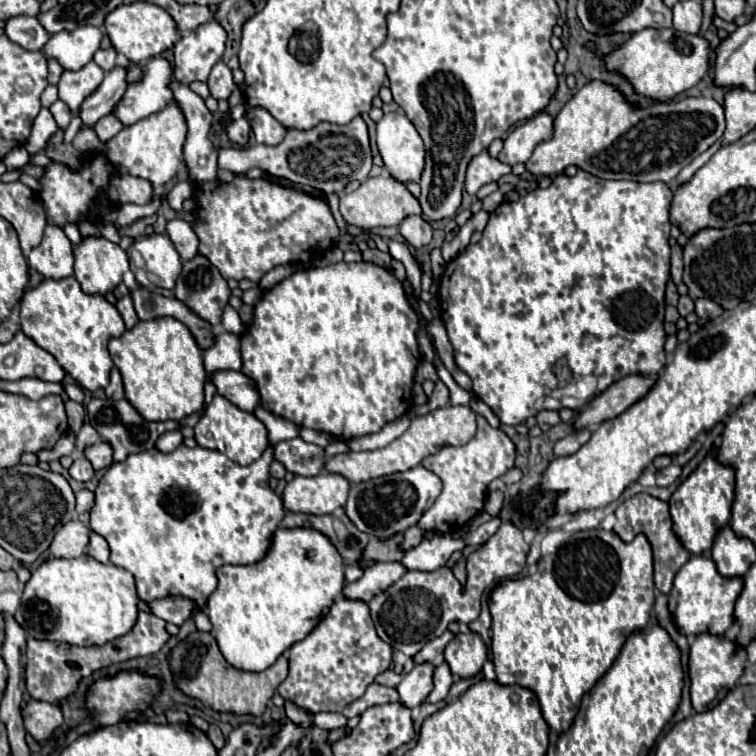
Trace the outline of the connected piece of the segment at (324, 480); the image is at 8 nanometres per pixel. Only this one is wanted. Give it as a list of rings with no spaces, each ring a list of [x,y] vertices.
[[[320,472],[318,476],[294,476],[282,494],[284,508],[302,514],[332,514],[348,498],[348,480],[340,474]]]

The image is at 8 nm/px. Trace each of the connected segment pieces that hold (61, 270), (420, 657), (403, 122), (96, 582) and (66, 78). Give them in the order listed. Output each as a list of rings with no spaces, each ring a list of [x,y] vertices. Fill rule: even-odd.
[[[48,224],[44,230],[42,242],[30,252],[28,256],[30,268],[40,272],[44,278],[68,278],[74,274],[72,264],[74,264],[74,254],[72,254],[72,244],[66,238],[66,234]]]
[[[444,632],[442,636],[434,638],[434,640],[428,640],[420,652],[416,652],[412,656],[414,664],[422,664],[422,662],[438,662],[442,658],[442,652],[444,652],[444,646],[454,638],[452,632]]]
[[[402,110],[388,112],[378,122],[378,150],[386,170],[400,182],[418,182],[424,170],[424,144]]]
[[[82,554],[72,560],[48,558],[44,560],[36,572],[32,572],[30,580],[24,586],[20,608],[16,610],[16,622],[36,640],[52,640],[66,642],[74,646],[102,646],[118,636],[130,632],[136,624],[138,616],[138,596],[134,586],[134,576],[114,564],[100,564],[88,554]]]
[[[88,62],[78,72],[66,70],[58,84],[60,100],[64,100],[70,106],[72,114],[78,114],[82,100],[86,100],[86,96],[90,96],[90,92],[94,92],[94,88],[98,88],[102,80],[104,80],[104,72],[94,62]]]

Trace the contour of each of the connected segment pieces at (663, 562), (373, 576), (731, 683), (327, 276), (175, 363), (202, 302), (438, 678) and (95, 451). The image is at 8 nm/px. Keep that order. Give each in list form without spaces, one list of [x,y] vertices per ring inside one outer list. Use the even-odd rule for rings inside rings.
[[[636,494],[628,500],[624,500],[618,508],[616,508],[616,526],[614,532],[624,540],[630,542],[636,534],[646,534],[646,538],[652,544],[654,550],[654,584],[660,592],[668,594],[674,582],[676,572],[682,568],[682,564],[690,558],[690,552],[686,552],[686,548],[682,548],[682,542],[678,540],[678,536],[674,536],[672,530],[672,518],[668,512],[668,504],[664,500],[658,500],[650,494]]]
[[[376,562],[374,566],[368,566],[364,570],[360,580],[352,584],[344,584],[342,594],[350,600],[362,600],[368,604],[376,594],[384,592],[404,574],[406,574],[406,568],[400,562]]]
[[[714,634],[694,636],[694,640],[690,642],[690,696],[692,696],[694,710],[696,712],[708,710],[720,686],[722,686],[722,696],[728,690],[732,690],[744,672],[744,664],[746,664],[746,650],[734,640],[728,640],[726,636],[714,636]]]
[[[338,262],[338,264],[326,266],[326,268],[300,270],[300,272],[294,272],[292,276],[288,276],[286,280],[278,282],[272,290],[264,292],[260,302],[254,306],[254,320],[248,328],[248,332],[242,336],[242,362],[244,362],[242,372],[256,382],[260,398],[262,398],[262,406],[268,412],[278,414],[282,418],[288,418],[298,426],[328,432],[338,440],[350,440],[350,438],[356,438],[356,436],[378,432],[384,424],[400,418],[410,408],[414,372],[416,372],[416,366],[420,362],[416,330],[418,330],[418,316],[408,306],[406,296],[404,296],[404,288],[390,274],[390,270],[386,270],[382,266],[376,266],[376,264],[370,264],[370,262],[354,262],[354,264]]]
[[[174,318],[142,320],[132,330],[108,342],[114,366],[120,370],[128,402],[144,420],[182,420],[204,408],[204,364],[190,330]]]
[[[202,254],[184,262],[184,268],[176,280],[174,296],[182,300],[200,318],[216,326],[222,318],[222,310],[228,304],[230,288],[218,268],[210,264]]]
[[[440,662],[438,666],[434,666],[434,688],[428,694],[428,702],[440,702],[446,698],[448,690],[452,686],[452,672],[448,668],[446,662]]]
[[[96,442],[84,450],[84,456],[90,460],[94,470],[102,470],[112,466],[112,448],[106,442]]]

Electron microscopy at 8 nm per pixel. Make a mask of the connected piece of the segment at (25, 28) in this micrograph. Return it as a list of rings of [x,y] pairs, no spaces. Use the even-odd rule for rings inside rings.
[[[14,16],[6,20],[4,34],[26,50],[42,50],[42,46],[50,38],[50,34],[42,28],[42,24],[30,16]]]

